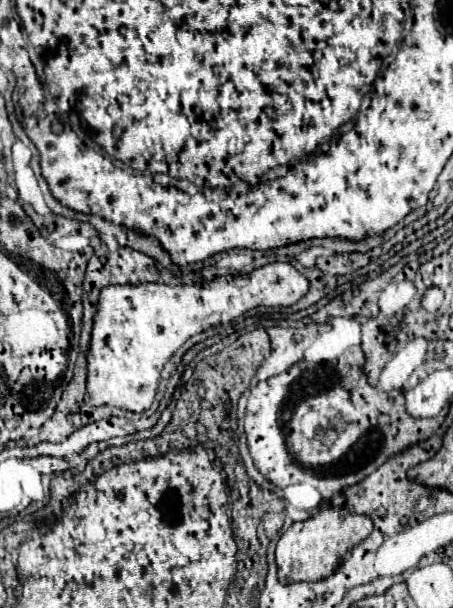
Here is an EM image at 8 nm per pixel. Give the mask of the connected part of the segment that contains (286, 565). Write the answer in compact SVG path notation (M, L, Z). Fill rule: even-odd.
M322 501L320 511L306 521L294 523L276 545L276 563L280 583L292 581L320 581L334 573L338 561L360 541L372 533L372 519L368 515L350 513L344 507L334 507L330 501Z

